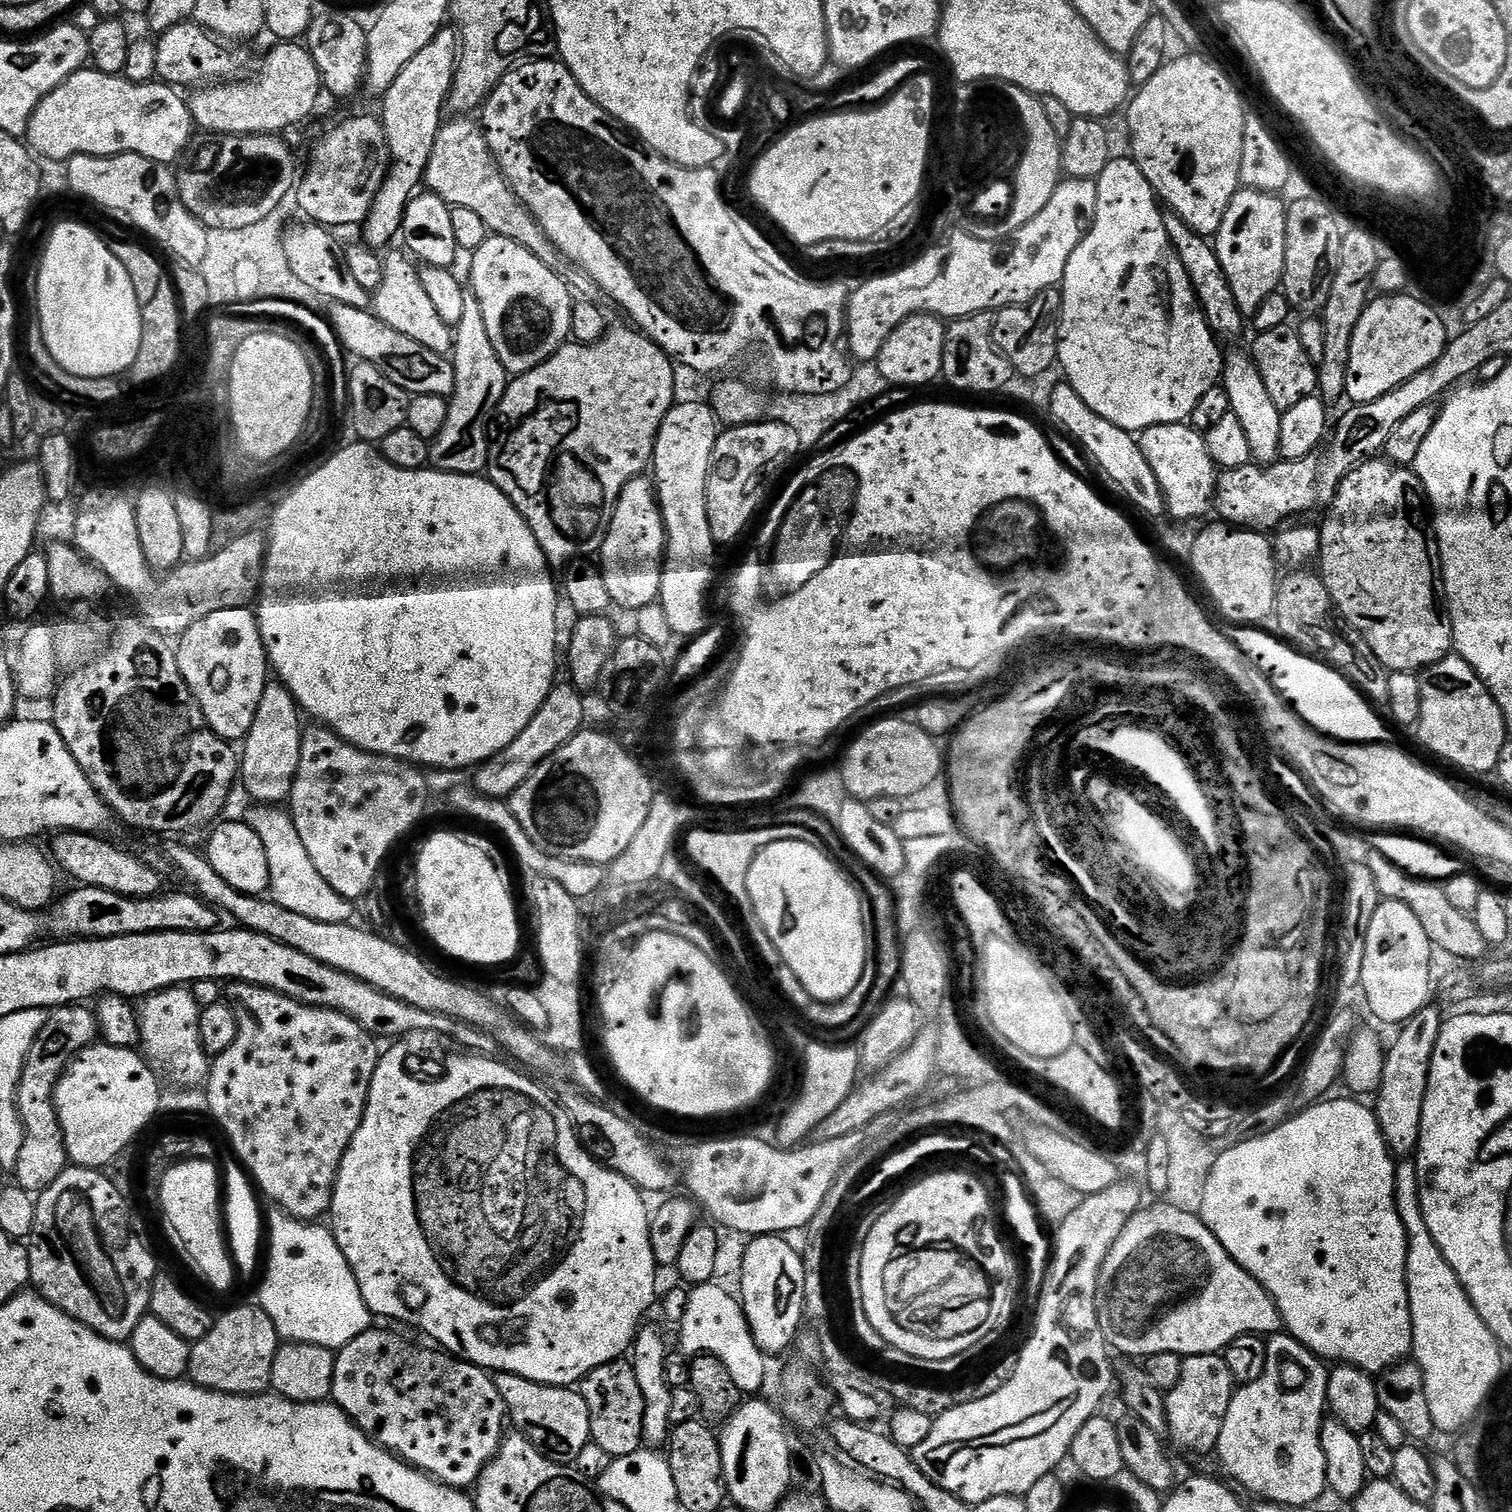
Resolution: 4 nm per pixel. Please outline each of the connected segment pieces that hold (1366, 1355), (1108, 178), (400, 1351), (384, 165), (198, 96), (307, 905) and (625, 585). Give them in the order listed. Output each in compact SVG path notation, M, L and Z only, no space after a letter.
M1325 1098L1285 1120L1276 1129L1260 1136L1252 1136L1233 1143L1217 1155L1216 1161L1203 1177L1202 1206L1199 1217L1204 1225L1222 1242L1222 1246L1272 1296L1287 1335L1304 1344L1321 1361L1336 1360L1341 1365L1359 1368L1362 1372L1379 1374L1390 1366L1407 1361L1412 1351L1412 1322L1410 1298L1407 1292L1407 1232L1398 1214L1395 1202L1397 1161L1388 1150L1388 1144L1376 1120L1376 1113L1367 1103L1356 1098L1332 1100Z
M1113 158L1109 160L1106 170L1102 170L1102 174L1096 177L1095 181L1098 190L1096 217L1091 228L1085 234L1084 240L1078 246L1078 250L1074 250L1074 254L1070 254L1070 262L1066 262L1066 274L1062 281L1063 323L1068 325L1074 323L1075 320L1081 320L1084 323L1080 328L1080 332L1084 336L1074 337L1072 344L1076 348L1092 349L1089 352L1076 352L1073 356L1065 358L1064 372L1068 375L1065 376L1067 383L1071 384L1074 390L1078 390L1082 402L1086 402L1086 406L1090 406L1090 410L1094 410L1094 414L1102 414L1102 418L1106 418L1106 422L1114 422L1114 426L1118 426L1127 432L1139 434L1146 431L1150 426L1185 423L1194 414L1194 406L1198 406L1202 394L1206 394L1206 390L1217 387L1221 383L1222 373L1226 368L1224 367L1224 356L1220 353L1219 346L1221 347L1221 345L1216 336L1213 335L1207 318L1204 317L1204 312L1200 308L1200 303L1196 299L1195 290L1187 276L1186 266L1179 260L1175 248L1171 245L1166 226L1163 225L1164 212L1158 203L1156 193L1150 186L1150 182L1142 174L1142 170L1138 170L1138 166L1130 158L1124 158L1124 160Z
M379 1326L373 1327L339 1349L336 1384L348 1388L348 1396L339 1397L338 1403L347 1411L349 1420L362 1429L372 1443L448 1488L468 1490L480 1479L485 1466L494 1459L500 1449L500 1441L506 1435L502 1394L498 1394L495 1379L485 1369L443 1350L435 1351L419 1348L403 1340L396 1332L383 1332Z
M356 116L349 124L340 124L333 132L326 133L324 141L313 150L312 161L308 164L308 173L305 176L303 173L302 179L295 189L294 200L296 196L301 210L308 215L305 217L309 221L319 222L329 229L344 228L347 224L363 225L388 173L388 162L388 143L384 137L383 123L377 117L375 120L372 116Z
M280 42L277 48L259 64L258 67L247 78L239 82L227 84L213 84L201 87L191 93L187 101L188 109L192 112L192 122L197 129L200 128L204 134L215 134L222 136L272 136L273 134L284 134L287 128L300 124L316 108L316 103L322 97L322 87L318 66L314 58L303 43Z
M254 806L244 816L244 822L251 826L266 849L266 860L270 869L269 895L273 903L286 910L292 910L303 917L314 918L318 922L331 924L349 923L352 917L351 901L342 898L325 879L318 874L309 852L302 844L297 827L291 815L276 806Z
M648 478L632 480L616 500L612 521L604 533L604 545L598 553L606 590L610 590L610 598L617 609L637 610L659 601L665 555L664 519L656 501L653 481Z

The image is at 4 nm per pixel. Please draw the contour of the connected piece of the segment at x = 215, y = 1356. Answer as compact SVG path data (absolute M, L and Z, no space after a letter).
M252 1304L217 1315L206 1336L192 1344L188 1363L191 1383L228 1396L259 1396L271 1389L274 1358L282 1341L270 1314Z

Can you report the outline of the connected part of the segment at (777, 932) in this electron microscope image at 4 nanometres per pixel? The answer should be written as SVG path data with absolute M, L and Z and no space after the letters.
M776 838L757 854L754 862L750 862L746 878L756 921L764 927L775 955L784 959L783 967L790 969L797 982L823 1004L833 1004L846 998L846 994L858 986L865 968L870 964L870 932L866 927L861 893L846 875L845 869L843 872L831 859L835 860L824 848Z

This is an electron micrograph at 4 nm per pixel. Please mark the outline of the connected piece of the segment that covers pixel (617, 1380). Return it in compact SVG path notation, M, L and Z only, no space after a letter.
M627 1359L612 1360L595 1368L582 1381L582 1395L590 1414L591 1443L602 1446L614 1458L640 1451L646 1440L642 1386L639 1372Z

